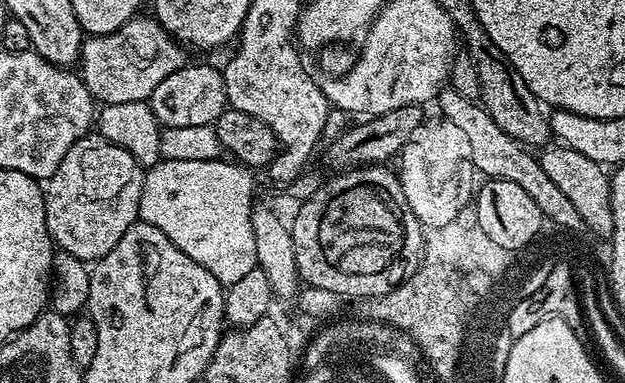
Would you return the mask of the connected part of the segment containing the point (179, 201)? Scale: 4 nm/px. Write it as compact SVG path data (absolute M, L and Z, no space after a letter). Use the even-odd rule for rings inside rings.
M160 159L144 172L139 220L157 227L226 287L257 268L251 218L256 174L234 160L223 160Z

